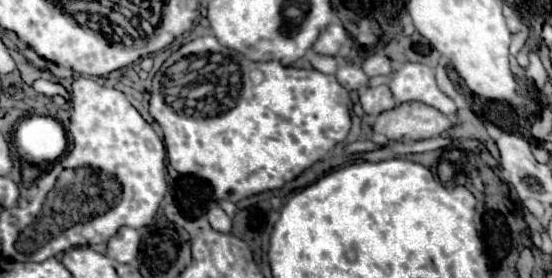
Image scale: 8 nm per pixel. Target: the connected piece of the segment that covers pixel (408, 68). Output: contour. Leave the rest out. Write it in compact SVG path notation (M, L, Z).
M405 63L397 69L389 81L389 89L397 103L421 101L439 109L441 113L453 117L457 107L451 97L447 97L435 83L435 69L423 63Z

